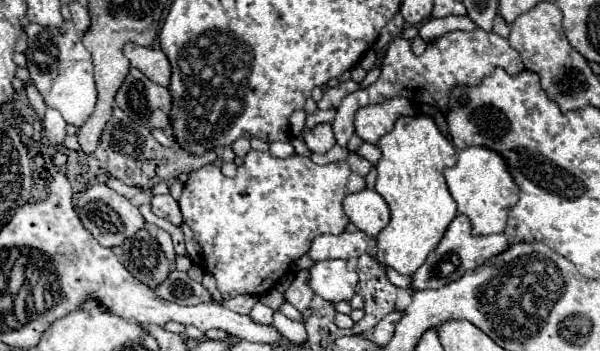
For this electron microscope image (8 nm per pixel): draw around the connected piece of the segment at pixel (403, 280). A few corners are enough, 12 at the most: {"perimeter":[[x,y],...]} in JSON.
{"perimeter":[[386,267],[386,275],[392,285],[410,289],[410,279],[406,275]]}

